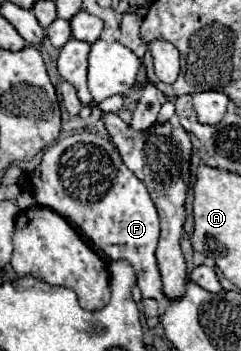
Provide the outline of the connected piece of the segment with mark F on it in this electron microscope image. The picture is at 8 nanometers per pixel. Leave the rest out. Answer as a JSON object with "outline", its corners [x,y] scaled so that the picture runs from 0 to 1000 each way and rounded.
{"outline":[[[332,376],[307,387],[249,393],[232,410],[216,410],[183,444],[166,473],[133,496],[141,524],[141,564],[166,587],[191,587],[249,615],[266,615],[324,661],[332,672],[373,689],[390,707],[407,707],[448,741],[523,741],[548,752],[564,781],[564,809],[589,832],[589,849],[631,855],[680,855],[672,809],[664,809],[664,775],[647,758],[647,701],[656,701],[656,667],[664,667],[664,632],[656,604],[639,593],[639,575],[598,536],[598,524],[515,473],[481,416],[382,376]]]}

